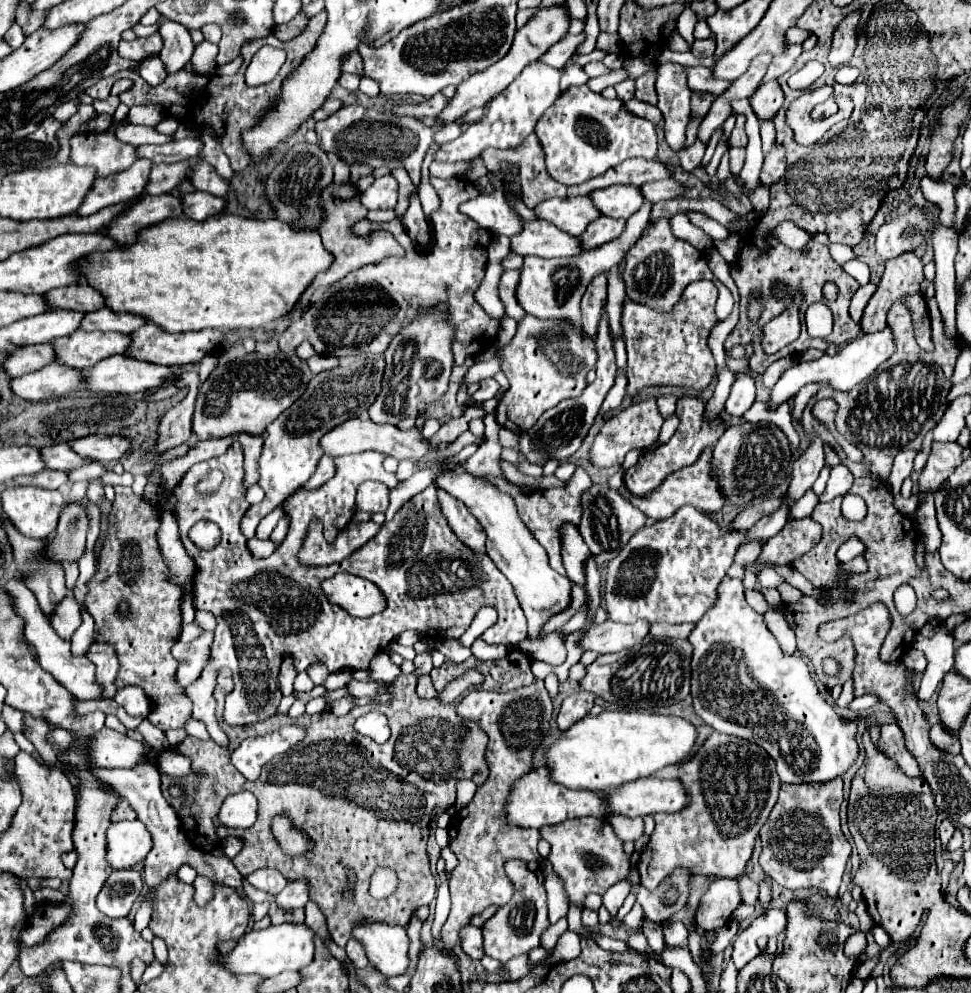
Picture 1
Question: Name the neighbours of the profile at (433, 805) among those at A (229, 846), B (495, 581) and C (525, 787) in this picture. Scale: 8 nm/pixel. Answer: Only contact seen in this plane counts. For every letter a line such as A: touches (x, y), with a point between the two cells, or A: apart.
A: touches (242, 841)
B: touches (219, 744)
C: apart

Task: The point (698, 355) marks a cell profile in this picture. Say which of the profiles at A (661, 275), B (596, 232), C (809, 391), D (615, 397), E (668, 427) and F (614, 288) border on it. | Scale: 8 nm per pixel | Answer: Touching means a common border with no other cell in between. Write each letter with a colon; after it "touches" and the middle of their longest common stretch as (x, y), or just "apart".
A: touches (681, 297)
B: apart
C: apart
D: touches (627, 382)
E: apart
F: touches (621, 318)

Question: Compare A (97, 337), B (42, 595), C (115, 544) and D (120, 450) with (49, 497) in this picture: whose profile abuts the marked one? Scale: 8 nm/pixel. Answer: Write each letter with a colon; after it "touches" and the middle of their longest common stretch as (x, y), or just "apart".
A: apart
B: touches (24, 534)
C: apart
D: apart

